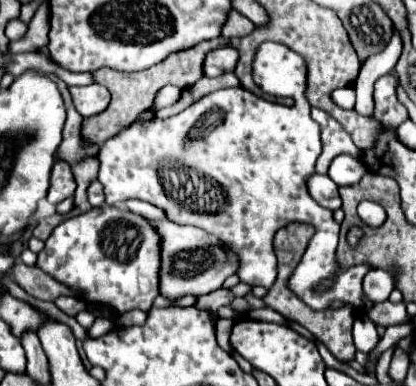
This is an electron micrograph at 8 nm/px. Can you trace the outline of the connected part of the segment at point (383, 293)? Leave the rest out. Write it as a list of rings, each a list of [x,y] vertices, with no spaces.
[[[371,270],[363,280],[363,290],[371,302],[387,300],[393,290],[393,278],[385,270]]]

